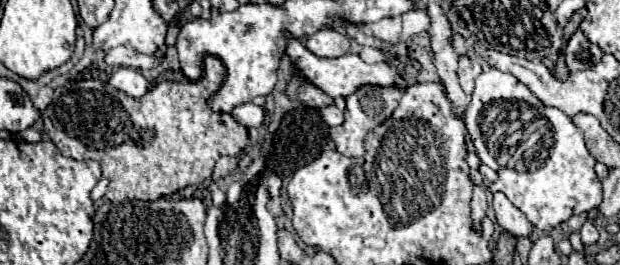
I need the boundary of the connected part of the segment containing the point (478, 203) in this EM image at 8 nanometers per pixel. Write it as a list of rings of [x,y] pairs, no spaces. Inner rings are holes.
[[[475,186],[473,200],[471,200],[471,208],[473,208],[471,218],[473,218],[475,224],[479,224],[481,218],[485,216],[485,212],[487,212],[487,198],[485,198],[485,194],[483,194],[483,190],[479,186]]]

